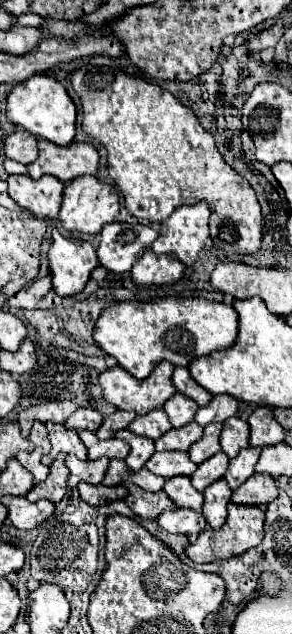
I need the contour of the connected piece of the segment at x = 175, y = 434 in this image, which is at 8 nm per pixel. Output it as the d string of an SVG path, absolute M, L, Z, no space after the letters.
M189 422L183 428L171 428L167 434L163 434L155 442L155 446L157 446L159 452L163 452L163 450L183 450L183 452L187 452L195 444L195 440L201 438L201 434L203 434L203 428L197 422Z

